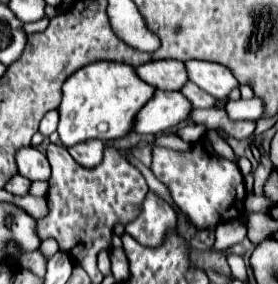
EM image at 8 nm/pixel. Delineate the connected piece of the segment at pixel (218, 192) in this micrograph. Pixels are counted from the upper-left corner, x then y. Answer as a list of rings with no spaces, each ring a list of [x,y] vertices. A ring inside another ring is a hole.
[[[206,137],[192,143],[188,151],[172,151],[160,145],[152,147],[150,169],[156,179],[160,179],[170,189],[176,207],[186,213],[188,221],[196,229],[214,229],[218,223],[224,223],[232,217],[240,217],[242,203],[246,197],[244,177],[238,169],[238,163],[218,155]]]

